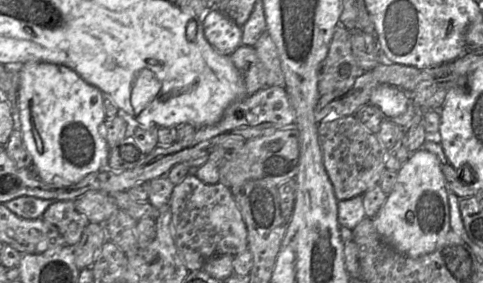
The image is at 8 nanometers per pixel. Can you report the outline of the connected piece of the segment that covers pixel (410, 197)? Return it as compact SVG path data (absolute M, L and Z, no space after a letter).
M421 148L410 154L402 168L397 171L391 193L387 195L386 201L372 220L381 238L398 252L412 258L433 252L451 230L448 189L438 157Z

